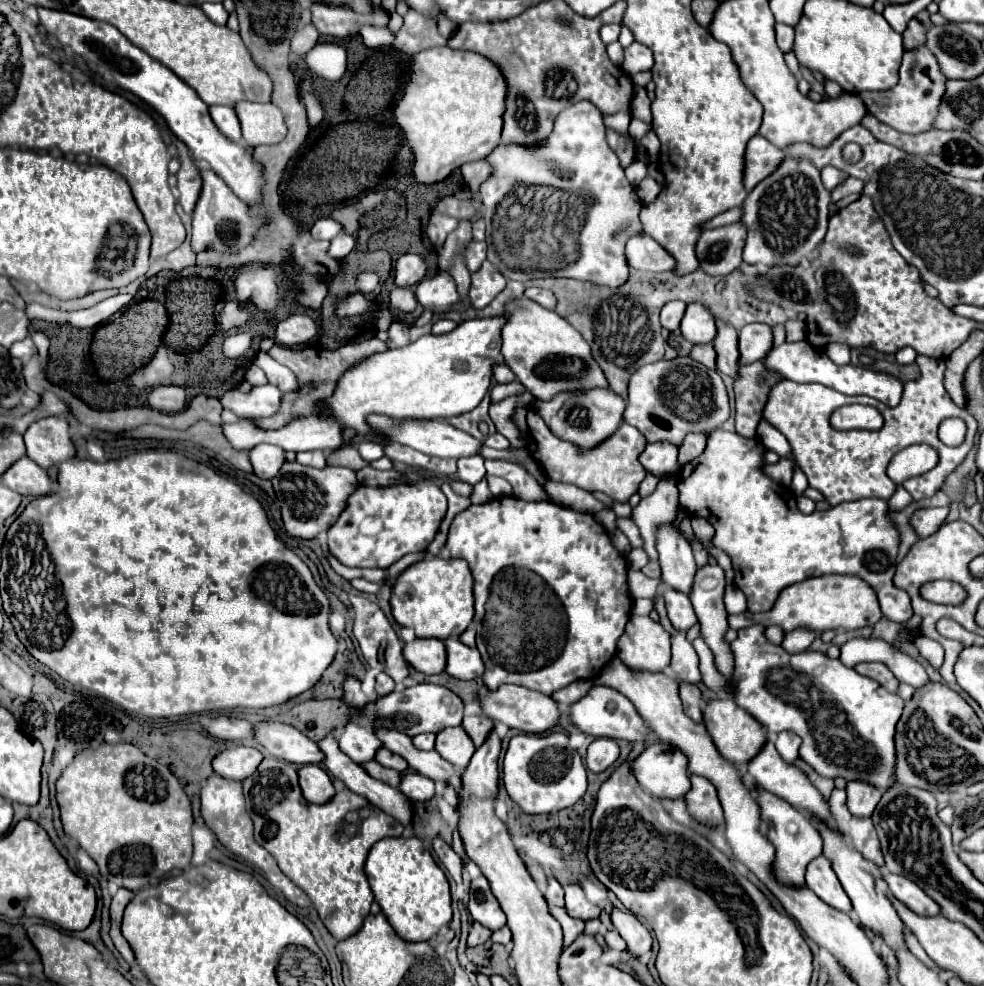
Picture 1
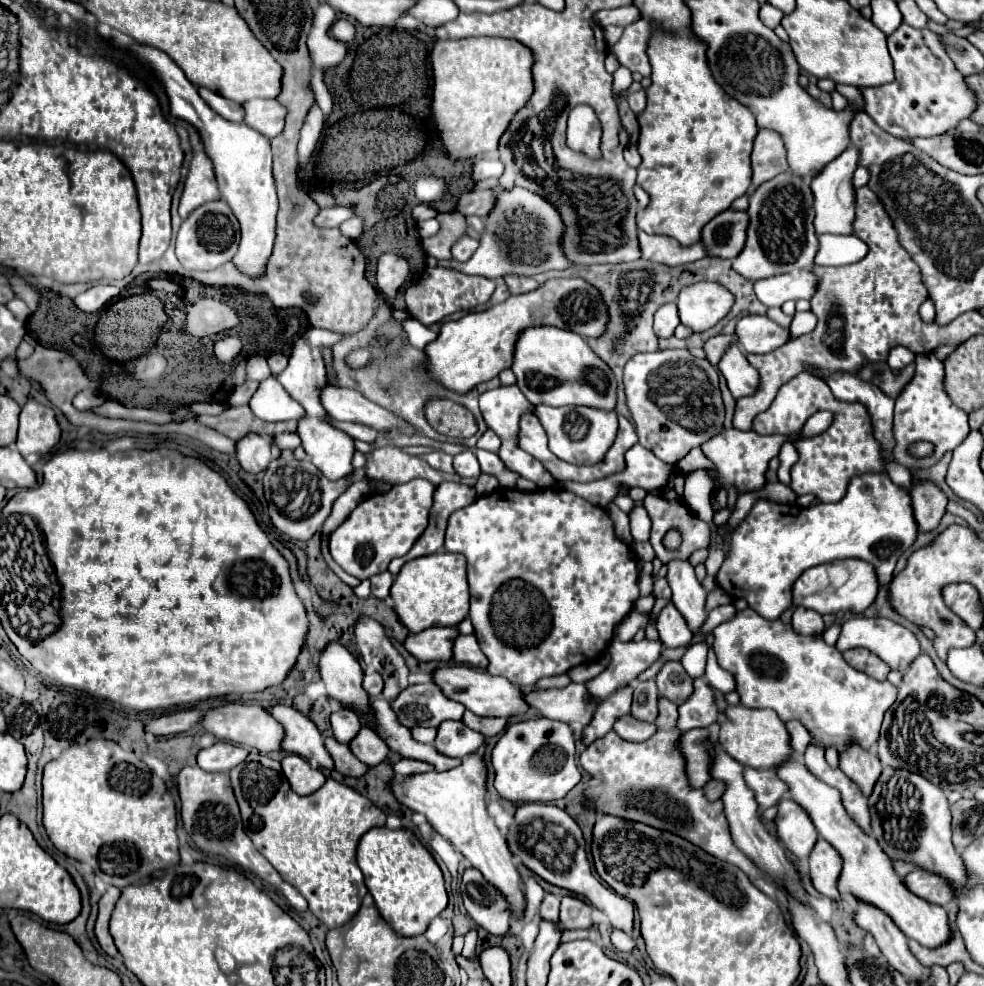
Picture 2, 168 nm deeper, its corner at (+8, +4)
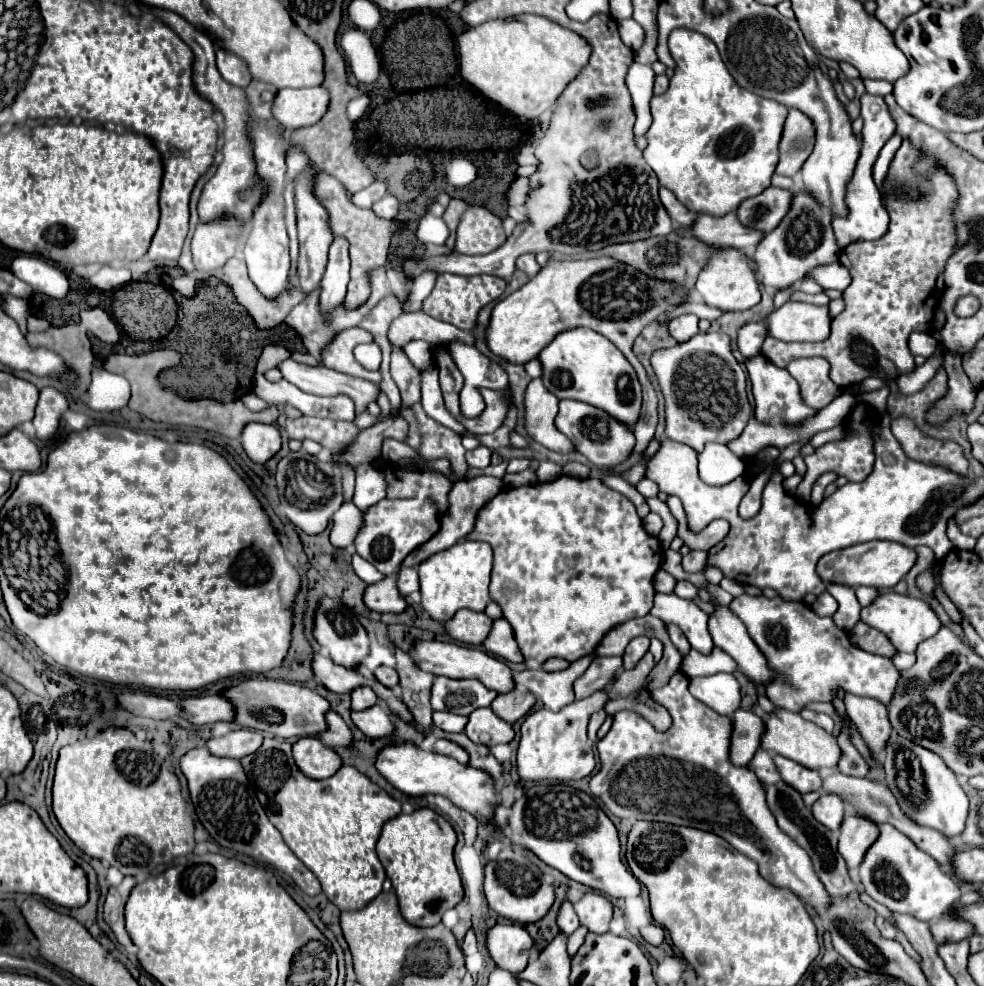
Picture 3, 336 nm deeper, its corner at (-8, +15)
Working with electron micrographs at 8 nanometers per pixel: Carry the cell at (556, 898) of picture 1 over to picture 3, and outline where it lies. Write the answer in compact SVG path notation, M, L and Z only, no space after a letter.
M564 902L562 908L560 908L558 926L560 926L560 930L562 930L566 936L570 936L570 934L580 926L578 916L576 916L576 912L572 910L572 904L570 904L570 902Z

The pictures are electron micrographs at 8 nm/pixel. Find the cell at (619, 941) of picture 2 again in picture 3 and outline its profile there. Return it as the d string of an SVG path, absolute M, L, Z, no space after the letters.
M650 924L650 926L642 928L640 934L642 934L642 938L644 938L646 942L650 942L650 944L654 944L654 946L660 946L660 944L664 942L666 930L664 930L662 926L658 926L658 924Z

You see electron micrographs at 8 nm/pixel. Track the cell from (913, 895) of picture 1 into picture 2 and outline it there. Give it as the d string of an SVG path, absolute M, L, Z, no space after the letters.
M926 871L908 873L904 877L904 885L908 887L908 891L914 891L914 895L920 895L920 899L928 899L928 903L946 907L954 901L952 889L948 887L948 883L942 877Z

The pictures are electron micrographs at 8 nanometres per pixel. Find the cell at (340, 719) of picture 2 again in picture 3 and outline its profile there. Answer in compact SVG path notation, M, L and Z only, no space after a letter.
M354 688L350 694L352 694L352 710L366 710L374 706L378 700L372 688Z

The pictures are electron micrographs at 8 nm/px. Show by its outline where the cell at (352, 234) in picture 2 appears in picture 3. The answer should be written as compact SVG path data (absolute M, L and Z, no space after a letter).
M386 194L380 202L376 202L372 206L372 210L380 216L380 218L394 218L398 214L398 208L400 208L400 200L392 194Z

